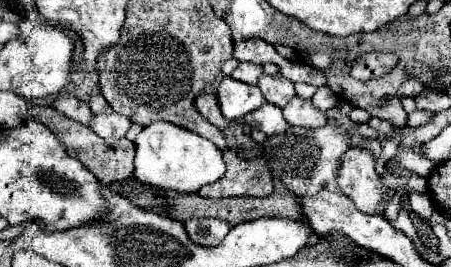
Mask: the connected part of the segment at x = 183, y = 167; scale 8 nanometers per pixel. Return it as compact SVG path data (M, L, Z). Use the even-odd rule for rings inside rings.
M154 122L146 126L136 138L136 160L134 160L134 176L136 180L176 192L198 192L202 186L212 184L222 178L226 164L222 160L222 152L206 138L172 126L170 122Z

